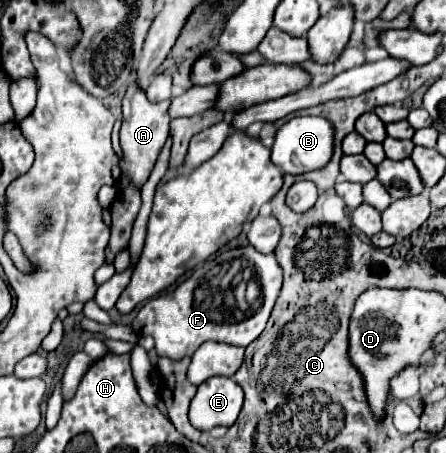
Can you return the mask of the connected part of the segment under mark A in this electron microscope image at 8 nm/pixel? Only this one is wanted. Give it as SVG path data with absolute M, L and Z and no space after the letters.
M132 83L124 95L124 101L122 101L124 121L122 121L122 129L120 129L120 145L122 145L120 169L136 189L142 189L142 185L148 181L148 177L154 169L154 163L158 159L158 153L166 143L168 127L172 121L172 117L168 115L168 107L170 107L170 101L150 103L146 99L146 95L140 89L136 89L136 83Z

